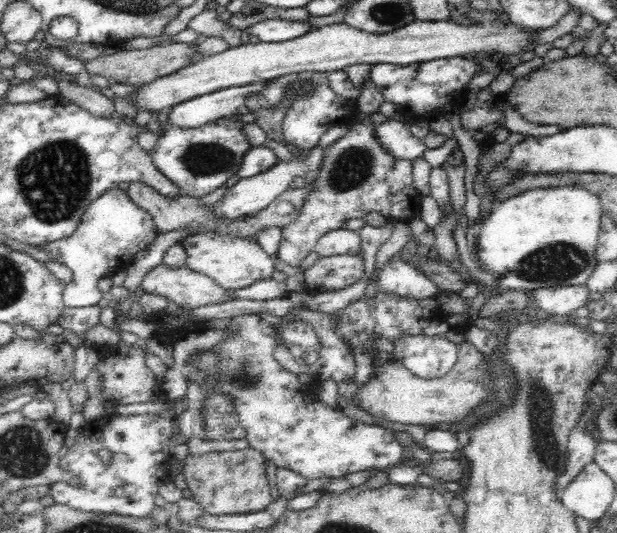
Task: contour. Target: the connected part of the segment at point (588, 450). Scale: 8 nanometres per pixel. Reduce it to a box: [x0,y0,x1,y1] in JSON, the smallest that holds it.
[556,428,597,494]

